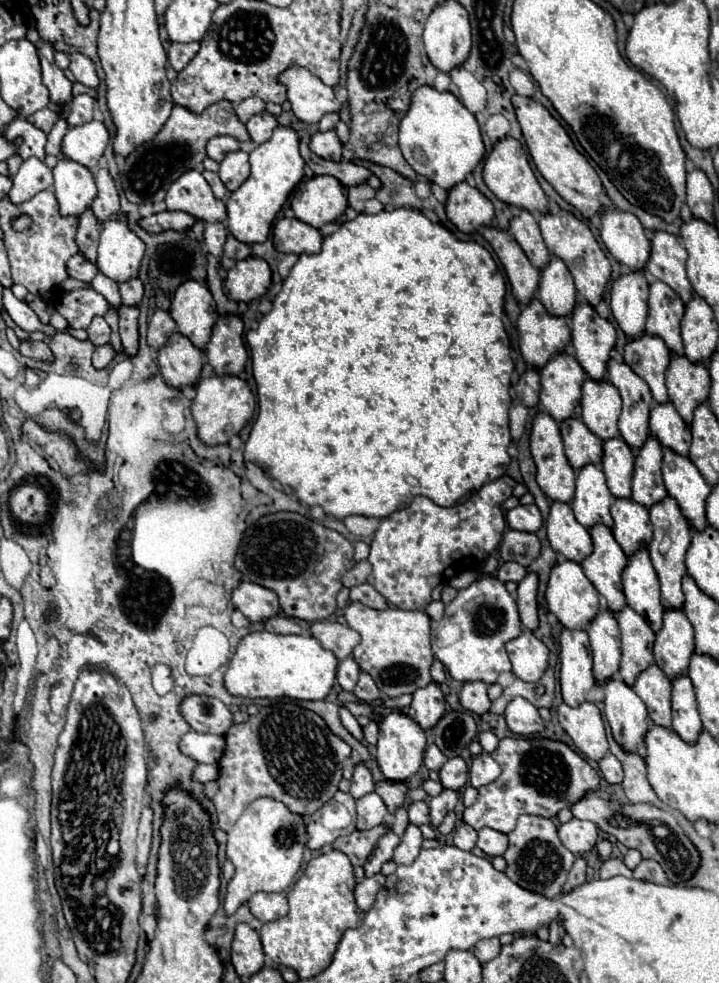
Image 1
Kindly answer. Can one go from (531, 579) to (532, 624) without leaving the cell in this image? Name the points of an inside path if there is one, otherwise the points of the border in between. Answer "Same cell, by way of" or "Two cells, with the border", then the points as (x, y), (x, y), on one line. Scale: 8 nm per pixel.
Same cell, by way of (521, 605)

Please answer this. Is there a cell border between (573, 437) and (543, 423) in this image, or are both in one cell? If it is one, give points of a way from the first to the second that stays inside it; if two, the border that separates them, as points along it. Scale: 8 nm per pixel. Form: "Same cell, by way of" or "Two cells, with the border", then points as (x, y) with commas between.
Two cells, with the border (559, 423), (561, 437), (563, 440), (566, 456), (568, 457), (568, 462), (570, 462), (570, 466), (572, 466), (572, 468), (575, 471), (577, 471)

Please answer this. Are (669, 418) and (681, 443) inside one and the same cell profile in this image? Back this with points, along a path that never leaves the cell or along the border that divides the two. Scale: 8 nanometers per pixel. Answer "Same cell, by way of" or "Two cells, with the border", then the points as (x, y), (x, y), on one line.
Same cell, by way of (664, 423), (671, 441)

